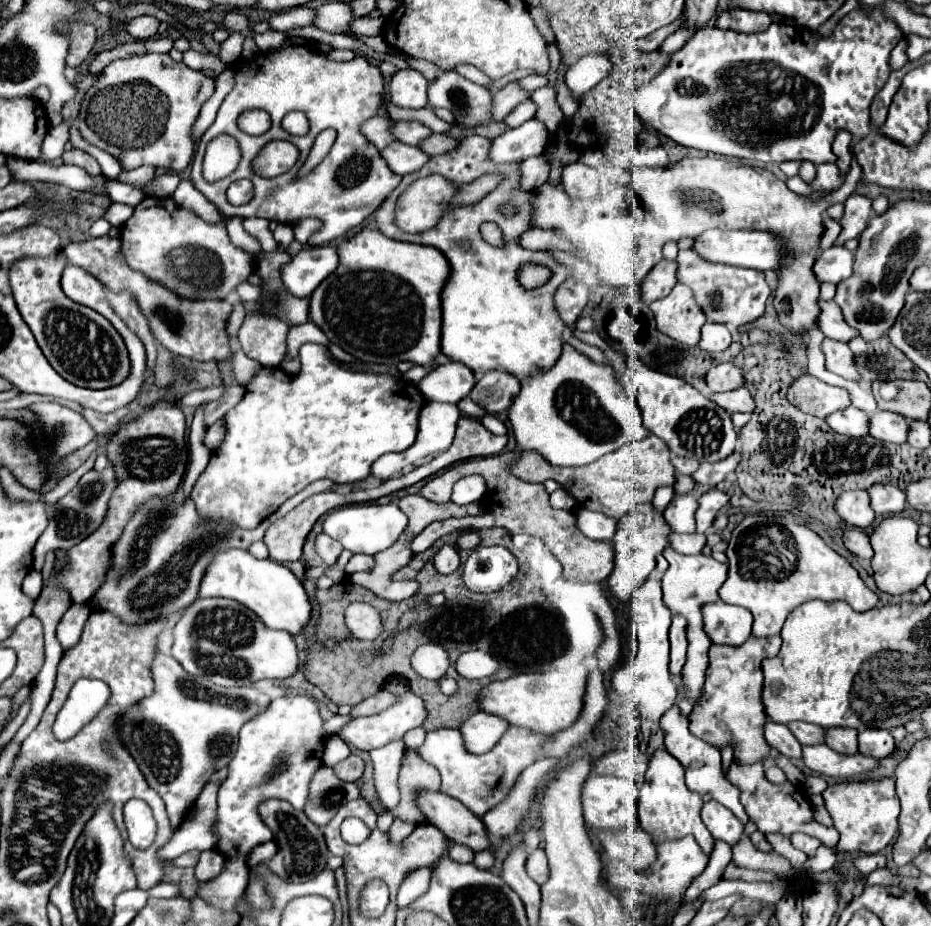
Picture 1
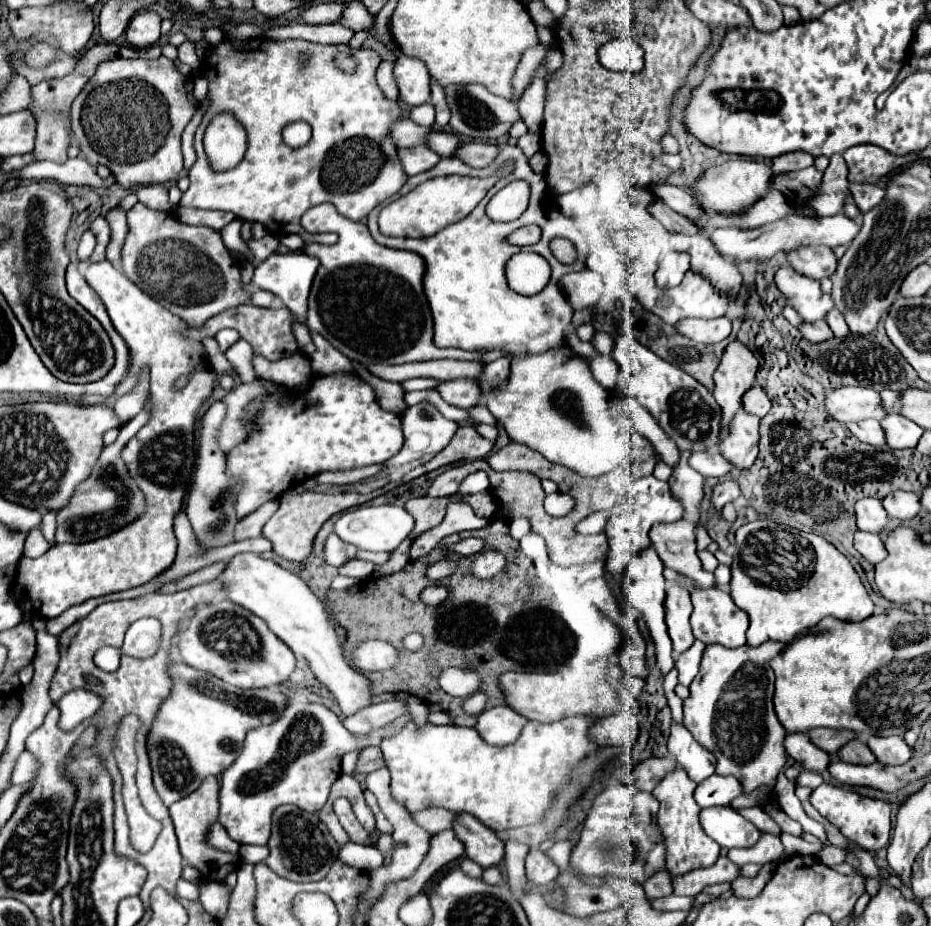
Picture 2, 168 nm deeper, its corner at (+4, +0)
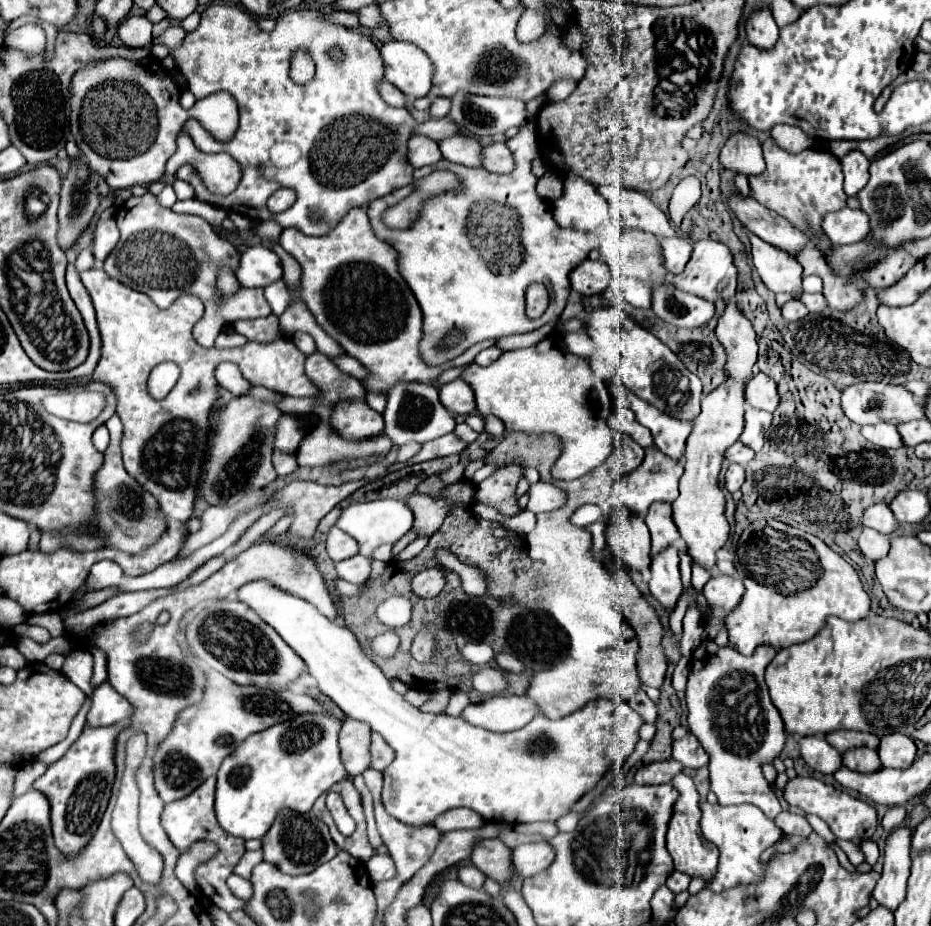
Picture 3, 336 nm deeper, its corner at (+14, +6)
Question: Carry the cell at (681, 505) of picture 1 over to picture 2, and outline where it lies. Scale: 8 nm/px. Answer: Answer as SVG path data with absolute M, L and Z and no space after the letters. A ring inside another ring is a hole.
M681 452L681 462L673 470L669 478L669 486L671 486L671 494L675 496L675 500L681 502L685 516L691 520L699 512L699 502L705 498L705 492L703 492L703 476L695 472L693 468L689 468L687 464L689 454L691 452Z

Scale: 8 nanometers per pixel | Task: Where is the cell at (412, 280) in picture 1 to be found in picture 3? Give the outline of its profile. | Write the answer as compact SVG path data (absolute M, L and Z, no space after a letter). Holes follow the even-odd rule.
M365 208L349 210L325 236L305 236L297 228L285 228L279 244L301 264L303 274L297 290L291 290L283 278L265 288L265 298L273 314L281 316L291 302L303 302L317 324L367 368L369 376L361 384L369 392L387 396L391 386L399 382L423 382L439 388L437 378L443 370L467 366L481 350L496 344L495 339L485 340L435 368L419 358L421 308L397 270L395 248L373 234Z

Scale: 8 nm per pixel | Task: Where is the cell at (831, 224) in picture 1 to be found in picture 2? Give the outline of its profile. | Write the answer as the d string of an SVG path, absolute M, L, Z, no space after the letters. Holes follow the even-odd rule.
M791 214L777 222L765 224L765 226L753 228L753 230L719 228L711 234L711 242L721 256L733 258L737 262L743 262L743 260L765 262L765 260L771 260L779 252L789 254L789 252L795 252L795 250L807 248L807 246L829 246L829 248L835 248L839 244L849 246L851 240L857 236L857 232L859 232L859 226L853 220L849 220L845 214L835 214L829 218L819 218L819 216L805 218L799 214Z

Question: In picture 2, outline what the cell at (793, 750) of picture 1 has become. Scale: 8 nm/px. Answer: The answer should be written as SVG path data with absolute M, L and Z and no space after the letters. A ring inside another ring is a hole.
M801 732L787 734L783 746L785 746L785 752L795 762L799 762L805 770L823 772L827 768L827 756L829 754L823 752L823 750L819 750L817 746L813 746L807 734L801 734Z

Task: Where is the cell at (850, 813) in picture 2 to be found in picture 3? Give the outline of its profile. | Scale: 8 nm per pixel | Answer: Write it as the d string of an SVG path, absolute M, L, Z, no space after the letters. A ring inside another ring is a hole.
M797 776L797 778L789 780L783 790L783 798L789 806L801 808L807 814L815 814L815 816L823 818L829 824L831 832L841 840L853 840L853 838L869 840L877 828L877 810L871 804L867 804L859 798L853 798L847 792L843 792L831 784L825 784L813 776Z

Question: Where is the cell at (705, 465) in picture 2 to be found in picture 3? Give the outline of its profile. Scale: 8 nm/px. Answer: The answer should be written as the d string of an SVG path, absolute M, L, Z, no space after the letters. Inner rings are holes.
M735 442L735 446L725 452L725 460L737 462L737 464L743 464L743 466L745 466L753 456L755 456L755 452L753 452L749 446L745 446L743 442Z

